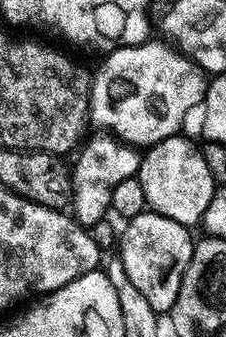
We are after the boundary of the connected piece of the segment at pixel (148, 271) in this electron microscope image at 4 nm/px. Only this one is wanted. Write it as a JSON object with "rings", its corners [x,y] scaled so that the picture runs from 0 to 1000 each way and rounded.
{"rings":[[[677,626],[580,644],[553,668],[558,682],[544,677],[531,691],[531,760],[549,804],[566,804],[566,828],[584,828],[602,864],[655,887],[655,902],[704,935],[748,932],[779,899],[779,875],[796,875],[796,840],[850,769],[863,706],[841,706],[845,682],[827,671]]]}

